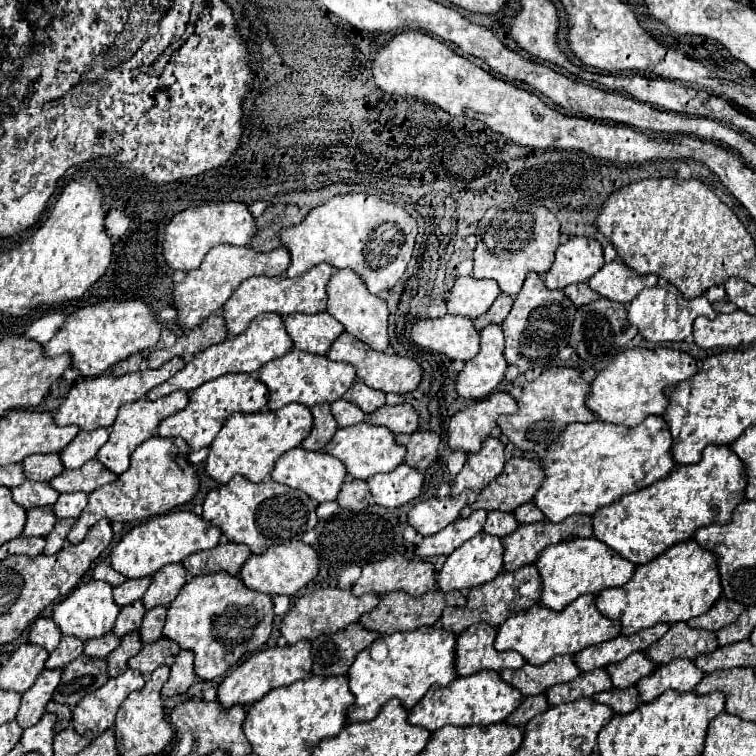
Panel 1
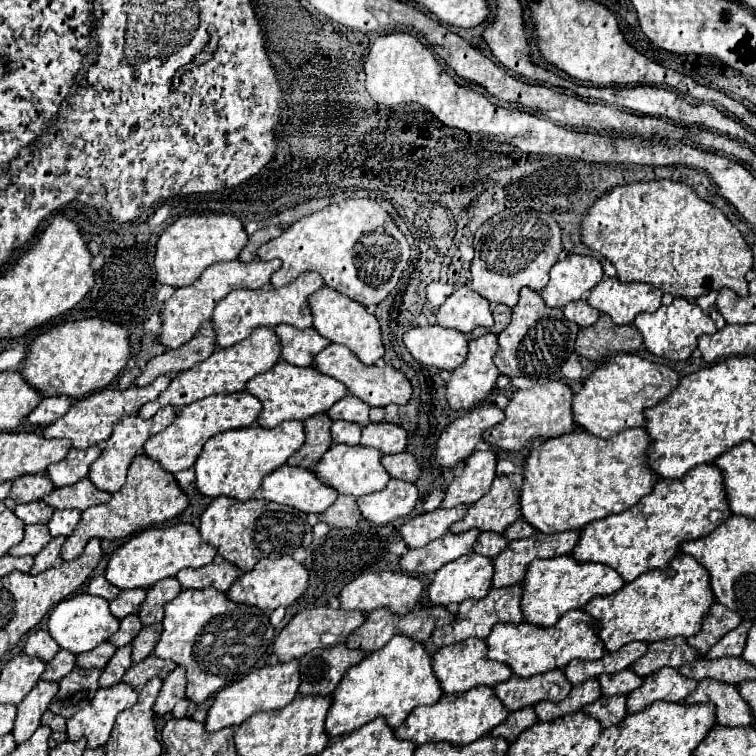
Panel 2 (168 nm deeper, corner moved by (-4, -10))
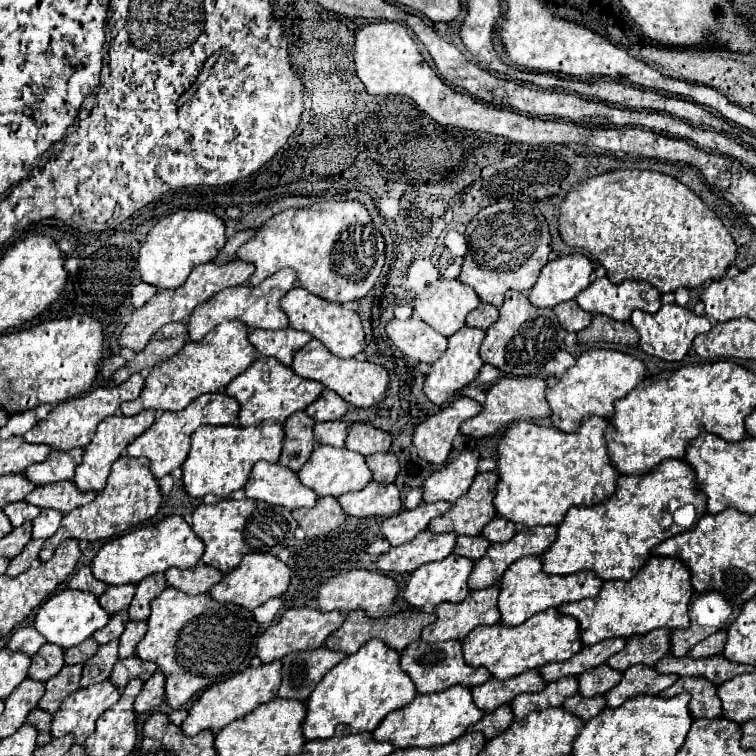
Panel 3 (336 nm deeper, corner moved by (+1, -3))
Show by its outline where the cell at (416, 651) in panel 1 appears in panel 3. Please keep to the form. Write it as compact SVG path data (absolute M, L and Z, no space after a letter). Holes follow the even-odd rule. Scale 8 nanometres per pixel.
M368 640L356 654L346 656L336 664L314 688L304 720L306 740L324 740L334 736L338 724L346 724L350 732L372 732L392 710L410 704L416 698L416 686L412 678L400 668L400 652L388 648L382 640Z

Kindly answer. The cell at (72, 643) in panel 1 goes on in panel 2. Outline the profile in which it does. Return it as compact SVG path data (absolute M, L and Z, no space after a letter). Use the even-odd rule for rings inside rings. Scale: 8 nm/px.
M59 651L45 667L41 679L43 681L61 681L63 675L69 675L75 669L75 655L69 651Z

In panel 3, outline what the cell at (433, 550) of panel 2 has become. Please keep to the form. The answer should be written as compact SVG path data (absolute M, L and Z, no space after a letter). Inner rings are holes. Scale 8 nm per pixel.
M420 532L412 542L392 548L390 552L378 558L378 568L382 572L414 572L418 566L434 560L444 560L454 544L458 534L434 534L434 532Z

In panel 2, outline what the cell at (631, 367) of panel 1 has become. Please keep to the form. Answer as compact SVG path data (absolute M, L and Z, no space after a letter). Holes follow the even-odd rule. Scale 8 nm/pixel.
M617 353L599 369L595 369L583 381L579 393L573 395L573 421L587 433L605 439L629 427L643 427L643 411L667 397L677 383L679 375L673 369L651 363L639 355Z

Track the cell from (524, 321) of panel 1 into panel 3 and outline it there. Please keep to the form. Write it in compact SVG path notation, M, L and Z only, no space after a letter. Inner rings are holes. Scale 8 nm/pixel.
M508 290L504 304L500 306L500 318L486 330L486 338L480 346L480 356L486 364L496 366L508 376L532 376L544 370L544 364L564 348L568 332L560 328L552 308L536 308L528 296L518 290Z

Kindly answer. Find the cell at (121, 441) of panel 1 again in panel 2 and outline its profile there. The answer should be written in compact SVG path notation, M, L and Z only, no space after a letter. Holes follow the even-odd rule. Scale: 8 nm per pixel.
M163 407L159 409L151 419L141 419L137 415L127 415L123 419L119 419L117 427L113 427L113 433L111 437L103 443L103 451L101 455L93 461L91 469L89 469L89 479L91 483L99 489L99 491L107 491L107 493L115 493L119 491L119 487L123 487L125 483L125 477L127 477L127 469L129 469L129 463L133 461L135 455L143 453L143 445L149 437L153 437L155 433L163 431L175 417L175 409L173 407Z

